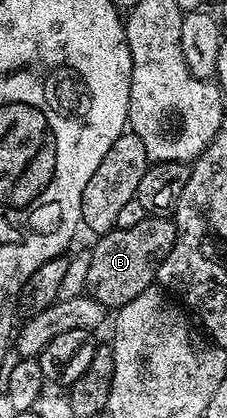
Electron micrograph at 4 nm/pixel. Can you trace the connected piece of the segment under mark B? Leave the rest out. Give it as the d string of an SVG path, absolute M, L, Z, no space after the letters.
M146 216L139 224L131 228L116 228L107 234L94 239L95 246L90 247L91 263L89 264L86 293L96 298L105 308L118 308L145 292L156 281L161 260L173 248L175 243L175 224L170 217L153 218Z

